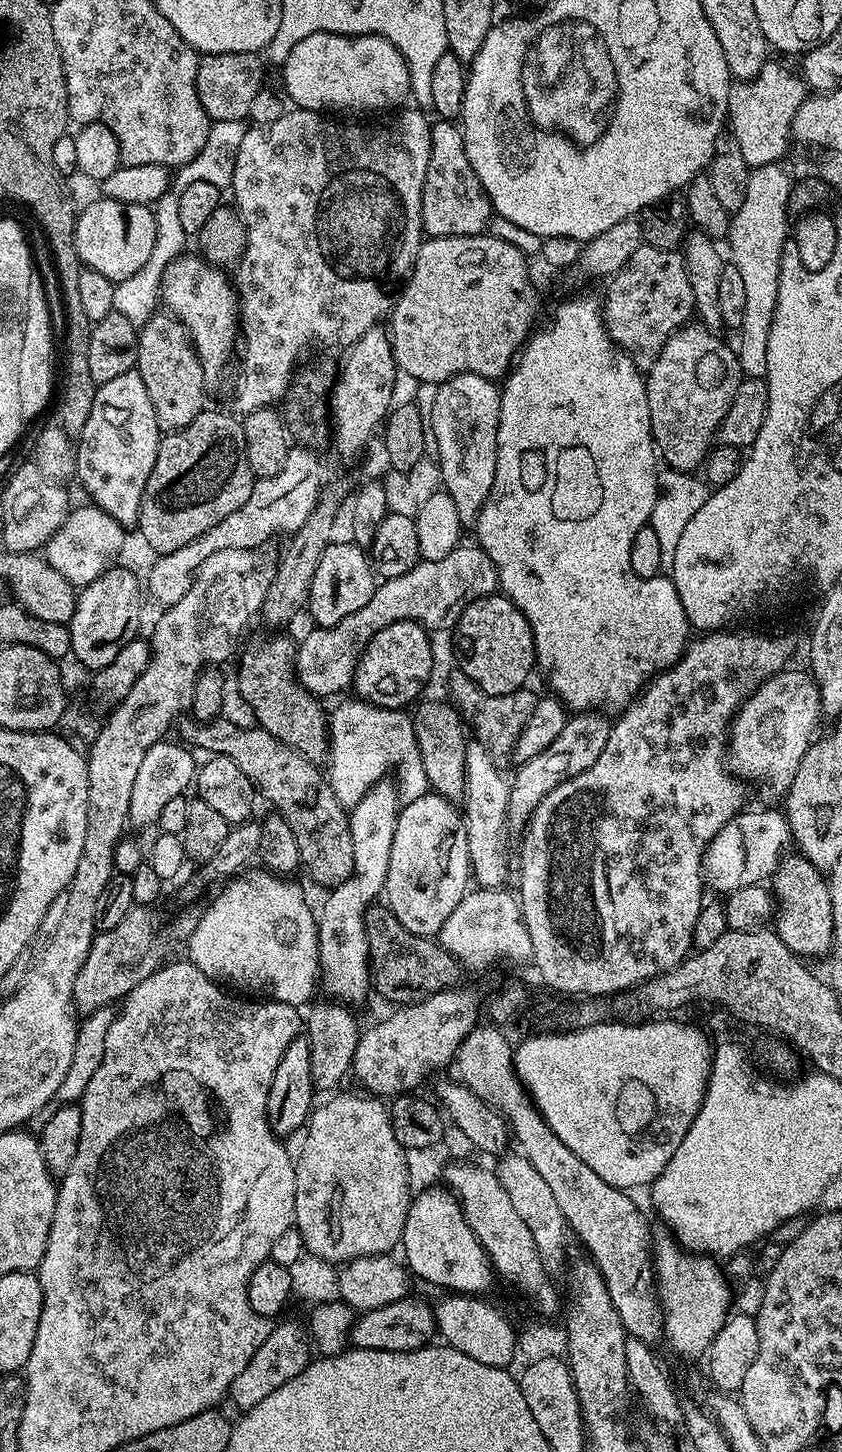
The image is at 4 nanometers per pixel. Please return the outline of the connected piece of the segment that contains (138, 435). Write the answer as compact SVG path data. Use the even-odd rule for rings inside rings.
M135 370L118 374L118 378L110 378L110 382L97 387L90 418L86 418L86 426L75 441L75 479L88 491L87 499L106 510L126 530L135 529L140 523L142 494L146 478L154 470L161 439L150 394L146 394L146 386Z

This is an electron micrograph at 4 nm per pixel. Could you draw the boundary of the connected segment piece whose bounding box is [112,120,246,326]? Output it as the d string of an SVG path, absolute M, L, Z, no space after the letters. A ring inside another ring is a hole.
M242 120L211 121L206 134L206 146L202 146L202 150L198 150L198 154L190 162L179 165L175 169L170 180L169 192L162 194L162 198L158 198L158 202L152 208L156 223L154 251L151 252L146 266L142 266L142 270L138 270L138 274L116 284L113 312L122 314L122 318L128 318L137 326L142 326L151 316L156 315L162 274L168 263L185 251L184 243L189 243L190 240L186 230L182 230L182 222L178 218L178 198L182 194L182 190L186 190L186 186L190 186L190 182L214 182L221 186L231 185L234 162L238 158L238 146L242 146L245 131L246 124Z

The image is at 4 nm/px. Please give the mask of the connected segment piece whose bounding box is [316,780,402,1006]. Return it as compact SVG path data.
M383 780L375 784L350 810L350 838L354 838L354 870L352 877L344 884L331 889L324 900L324 905L318 908L316 922L316 937L318 938L318 954L320 955L319 983L325 997L345 1006L356 1006L359 1000L370 996L370 961L368 958L368 935L364 925L364 913L368 911L372 900L383 893L386 886L386 874L390 870L390 846L394 846L394 826L400 817L402 797L397 787L391 781Z

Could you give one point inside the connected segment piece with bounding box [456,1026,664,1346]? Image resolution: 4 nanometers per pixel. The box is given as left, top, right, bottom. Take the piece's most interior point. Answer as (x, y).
(604, 1218)

